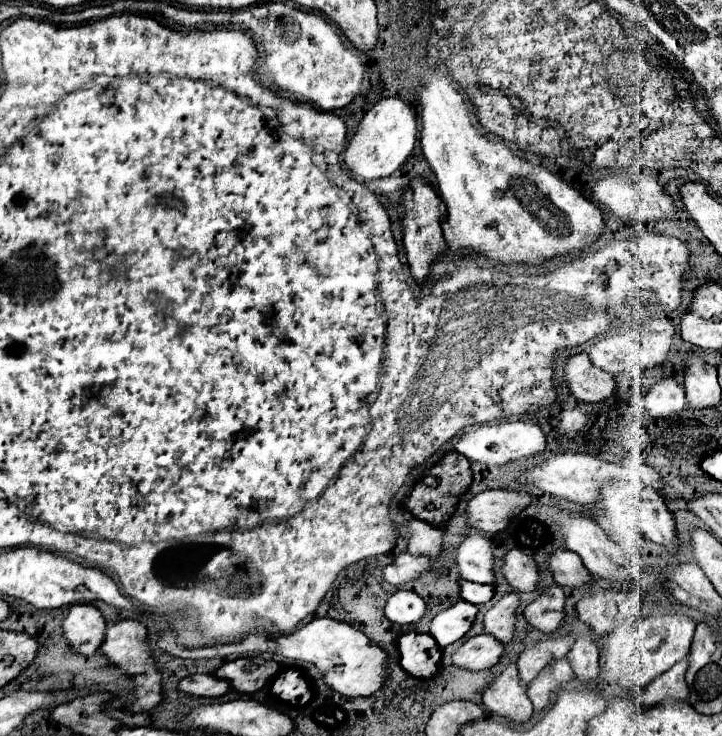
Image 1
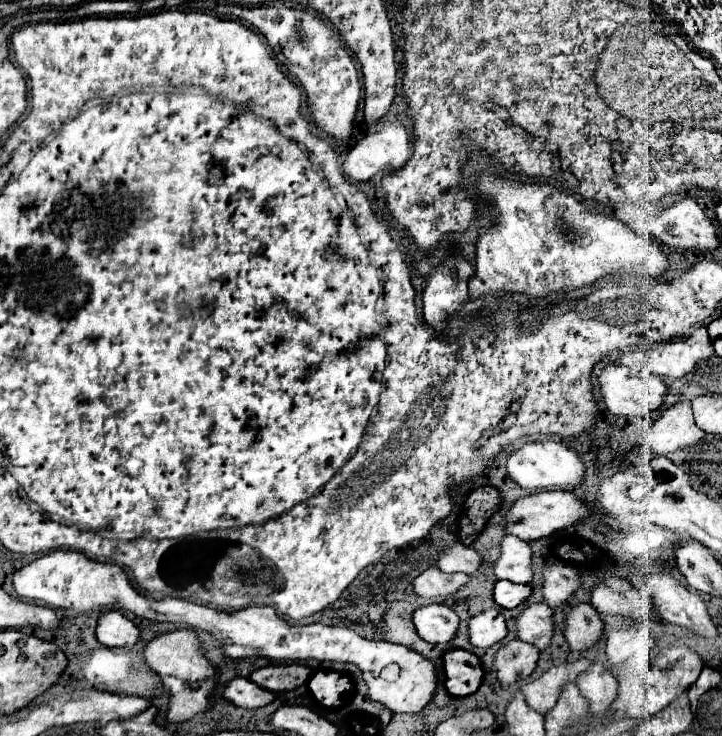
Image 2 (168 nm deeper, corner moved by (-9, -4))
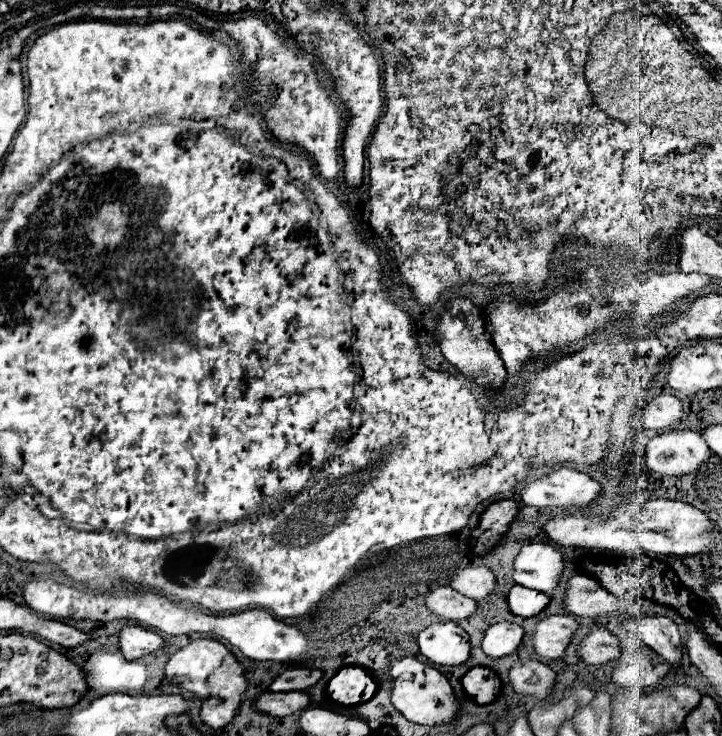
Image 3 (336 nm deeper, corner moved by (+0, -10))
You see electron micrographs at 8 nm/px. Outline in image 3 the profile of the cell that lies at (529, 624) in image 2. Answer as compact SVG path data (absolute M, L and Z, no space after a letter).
M550 615L542 619L532 635L534 651L542 659L558 659L564 655L578 623L570 615Z

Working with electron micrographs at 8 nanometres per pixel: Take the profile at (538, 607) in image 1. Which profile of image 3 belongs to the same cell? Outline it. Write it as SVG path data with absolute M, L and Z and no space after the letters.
M596 627L592 629L578 645L578 655L591 665L606 664L615 660L621 654L618 640L608 629Z

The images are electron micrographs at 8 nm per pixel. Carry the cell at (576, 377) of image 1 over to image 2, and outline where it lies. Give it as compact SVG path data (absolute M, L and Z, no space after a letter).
M607 365L601 375L599 375L599 381L601 381L601 391L603 391L603 399L605 399L605 405L611 413L615 415L627 415L627 417L645 417L645 415L650 415L653 411L657 411L659 407L665 405L665 397L669 395L669 385L665 381L661 381L659 377L649 377L649 379L639 379L635 375L629 373L627 367L623 365Z

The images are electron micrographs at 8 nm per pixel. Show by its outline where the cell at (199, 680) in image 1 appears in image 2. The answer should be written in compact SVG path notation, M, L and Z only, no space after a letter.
M237 677L225 687L225 699L233 701L233 705L239 705L245 709L257 709L257 707L265 707L271 701L275 701L277 695L261 689L251 679Z

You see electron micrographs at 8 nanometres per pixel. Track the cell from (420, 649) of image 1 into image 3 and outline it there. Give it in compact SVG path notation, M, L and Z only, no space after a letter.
M472 667L460 677L462 689L468 697L472 697L478 705L492 703L500 693L500 679L488 667Z

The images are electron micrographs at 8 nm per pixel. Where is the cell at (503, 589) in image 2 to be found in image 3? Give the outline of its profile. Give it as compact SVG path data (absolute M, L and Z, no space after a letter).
M512 585L508 595L506 595L506 603L508 603L510 611L514 615L520 615L520 617L538 615L548 605L548 601L550 601L550 597L546 593L526 589L520 585Z

